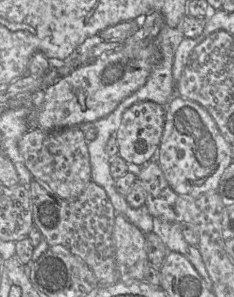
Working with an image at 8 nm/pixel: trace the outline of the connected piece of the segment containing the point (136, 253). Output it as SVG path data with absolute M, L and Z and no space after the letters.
M122 214L115 216L113 234L119 280L144 281L145 269L151 265L145 250L145 234Z

